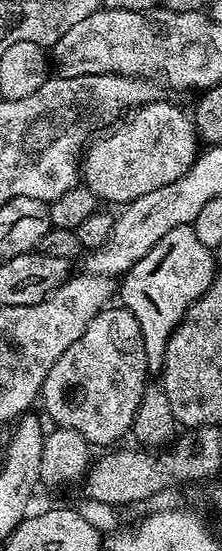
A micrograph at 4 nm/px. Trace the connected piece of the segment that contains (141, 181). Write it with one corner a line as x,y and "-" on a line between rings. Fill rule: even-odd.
159,98
135,108
125,117
126,120
115,132
110,132
102,141
91,143
85,149
80,165
80,180
99,201
117,206
131,204
136,198
144,198
144,194
152,194
152,190
160,190
160,186
168,186
168,182
176,182
176,178
184,178
200,155
200,137
194,129
194,121
186,116
174,104
165,98

